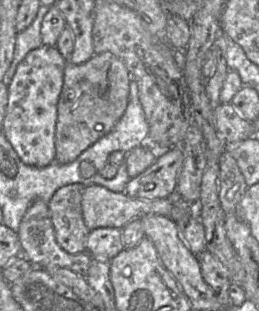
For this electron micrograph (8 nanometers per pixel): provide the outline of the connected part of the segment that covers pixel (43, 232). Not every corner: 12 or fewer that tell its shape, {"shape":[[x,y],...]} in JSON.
{"shape":[[34,201],[17,232],[34,266],[67,268],[87,280],[91,255],[60,247],[47,202]]}

